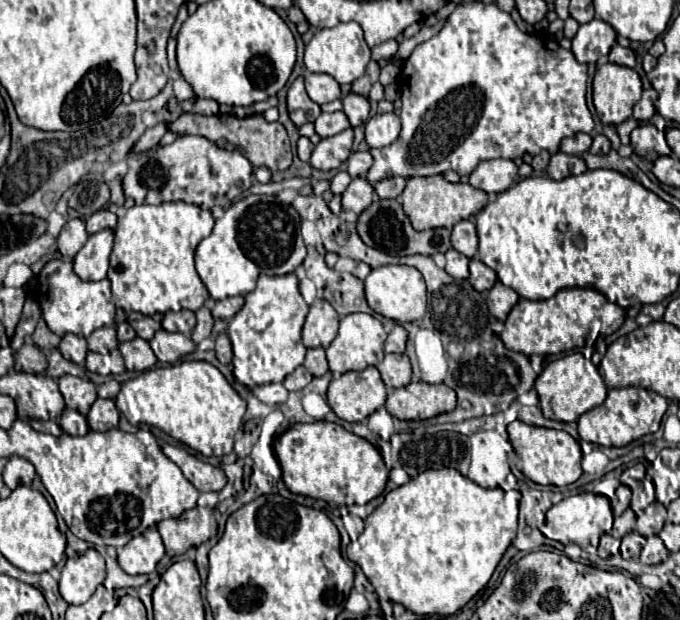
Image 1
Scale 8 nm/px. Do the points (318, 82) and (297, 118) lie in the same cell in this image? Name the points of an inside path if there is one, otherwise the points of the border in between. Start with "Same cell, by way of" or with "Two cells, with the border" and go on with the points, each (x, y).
Two cells, with the border (304, 76), (304, 84), (307, 93), (309, 94), (309, 97), (315, 103), (318, 103), (320, 106)

